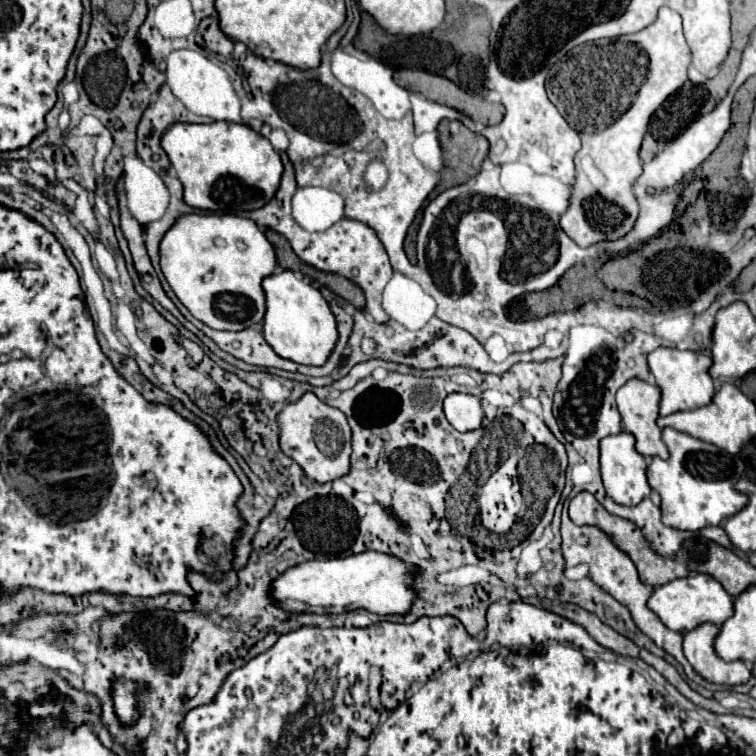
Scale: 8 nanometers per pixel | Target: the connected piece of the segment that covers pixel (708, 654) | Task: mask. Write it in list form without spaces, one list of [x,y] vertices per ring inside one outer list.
[[[702,623],[692,631],[684,633],[684,655],[698,675],[710,683],[720,685],[742,685],[752,677],[750,665],[744,661],[724,661],[714,651],[714,639],[718,627],[712,623]]]

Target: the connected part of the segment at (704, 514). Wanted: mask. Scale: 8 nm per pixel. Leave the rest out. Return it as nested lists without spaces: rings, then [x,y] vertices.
[[[666,427],[662,431],[662,439],[668,445],[670,457],[652,457],[646,477],[650,487],[662,499],[660,509],[664,525],[682,531],[698,531],[710,525],[720,525],[724,519],[746,505],[748,499],[734,489],[736,481],[744,475],[744,463],[740,457],[694,439],[692,435],[680,433],[672,427]]]

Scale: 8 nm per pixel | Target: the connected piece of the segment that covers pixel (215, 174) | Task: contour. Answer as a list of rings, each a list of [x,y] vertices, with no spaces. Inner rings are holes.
[[[174,123],[162,137],[162,149],[184,185],[186,205],[196,209],[220,213],[260,209],[278,191],[280,175],[284,171],[280,155],[272,149],[270,141],[240,123]]]

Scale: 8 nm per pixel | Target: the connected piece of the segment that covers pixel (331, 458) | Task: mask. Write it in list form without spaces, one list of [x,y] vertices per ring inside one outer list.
[[[306,393],[300,401],[284,407],[278,423],[282,451],[292,457],[312,481],[328,483],[350,471],[350,425],[340,409],[326,405],[314,393]]]

